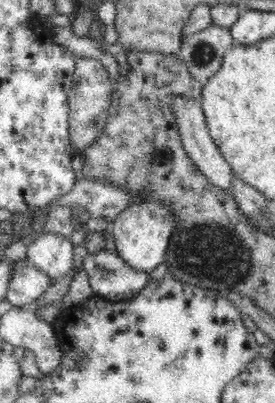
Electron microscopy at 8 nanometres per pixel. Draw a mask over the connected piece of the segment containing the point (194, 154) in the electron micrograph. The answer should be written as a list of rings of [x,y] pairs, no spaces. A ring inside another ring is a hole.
[[[173,96],[171,109],[175,113],[176,124],[179,128],[178,132],[181,132],[183,146],[190,159],[196,163],[199,170],[204,173],[213,186],[220,188],[223,192],[231,193],[234,172],[219,148],[217,148],[213,137],[209,135],[209,127],[207,127],[207,121],[205,121],[202,103],[192,98],[185,98],[184,96]]]

